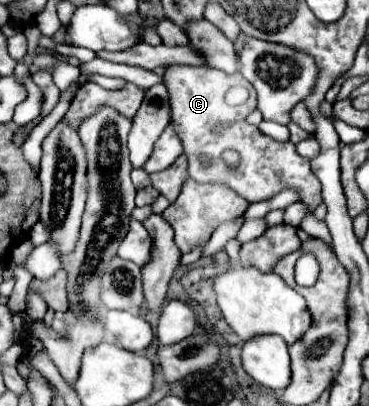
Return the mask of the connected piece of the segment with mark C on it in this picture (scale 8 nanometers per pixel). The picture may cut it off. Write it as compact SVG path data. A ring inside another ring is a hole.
M168 66L166 74L164 74L164 84L170 92L171 123L184 146L184 154L188 156L190 178L194 178L196 182L224 182L232 190L236 190L242 198L246 198L248 202L270 200L278 192L292 188L300 194L300 202L304 202L310 212L314 212L314 208L318 204L322 204L322 188L320 188L318 178L310 170L310 160L302 158L294 150L294 144L290 140L286 140L286 144L272 140L270 136L262 134L258 130L258 126L252 126L246 122L246 116L256 108L256 90L250 86L250 82L240 72L226 74L226 72L210 68L210 66ZM218 124L224 126L224 132L220 132L220 134L214 132L214 126L218 126ZM228 148L238 150L238 154L240 154L240 164L234 170L230 170L226 166L226 162L222 160L222 152ZM200 154L210 158L210 166L200 164L200 160L198 160Z

